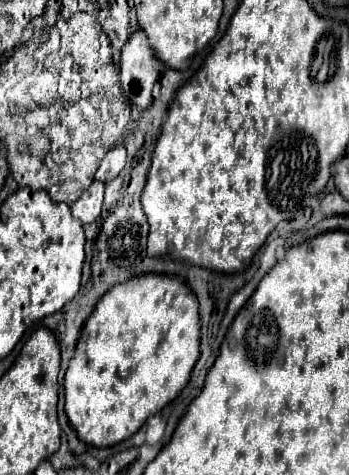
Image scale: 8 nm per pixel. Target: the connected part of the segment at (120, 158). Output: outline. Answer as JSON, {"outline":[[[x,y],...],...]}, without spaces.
{"outline":[[[120,144],[106,152],[106,156],[102,158],[100,168],[96,172],[96,180],[100,180],[100,182],[112,180],[124,170],[124,166],[126,166],[126,148]]]}

